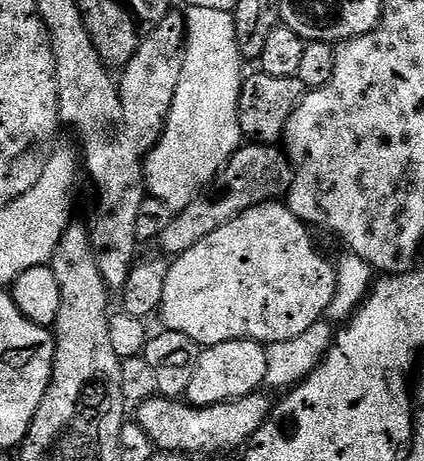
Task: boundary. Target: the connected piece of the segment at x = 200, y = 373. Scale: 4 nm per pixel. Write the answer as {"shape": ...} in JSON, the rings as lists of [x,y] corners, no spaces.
{"shape":[[[255,340],[220,342],[211,348],[202,348],[185,399],[198,408],[223,404],[229,400],[239,400],[259,391],[265,385],[267,374],[268,358],[263,345],[256,343]]]}

